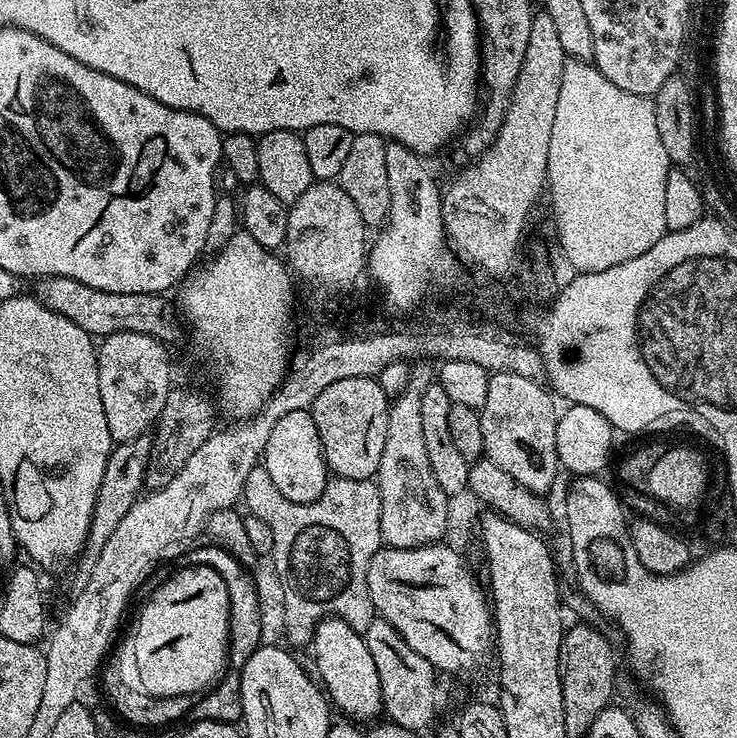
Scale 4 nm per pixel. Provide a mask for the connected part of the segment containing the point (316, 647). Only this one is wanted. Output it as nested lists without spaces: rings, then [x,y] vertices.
[[[322,620],[316,625],[310,651],[316,655],[315,675],[322,681],[323,691],[334,705],[335,711],[337,708],[338,711],[345,712],[348,715],[345,717],[356,722],[372,722],[381,715],[384,703],[378,682],[378,670],[374,666],[374,658],[370,658],[370,650],[361,633],[355,632],[344,620]]]

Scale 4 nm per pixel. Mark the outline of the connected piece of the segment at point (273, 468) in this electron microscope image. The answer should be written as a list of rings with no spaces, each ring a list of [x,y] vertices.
[[[290,410],[290,414],[274,422],[274,430],[270,430],[270,438],[264,447],[262,466],[266,474],[270,474],[270,482],[274,482],[274,486],[278,486],[279,492],[290,502],[305,504],[320,497],[328,485],[330,469],[311,411]]]

